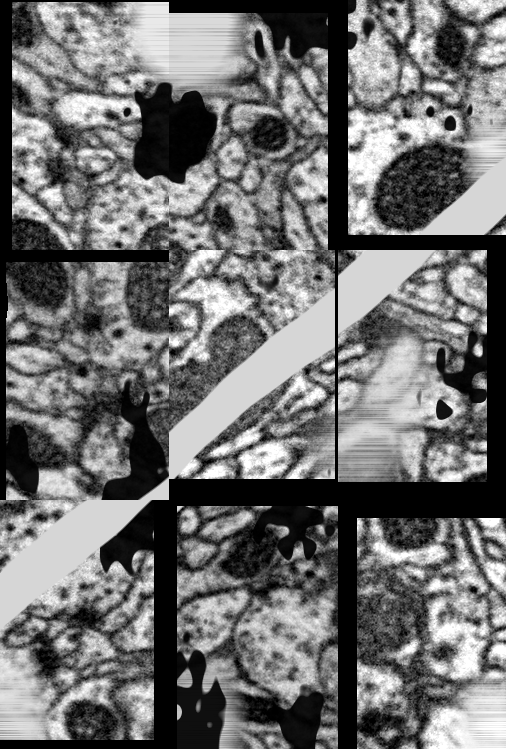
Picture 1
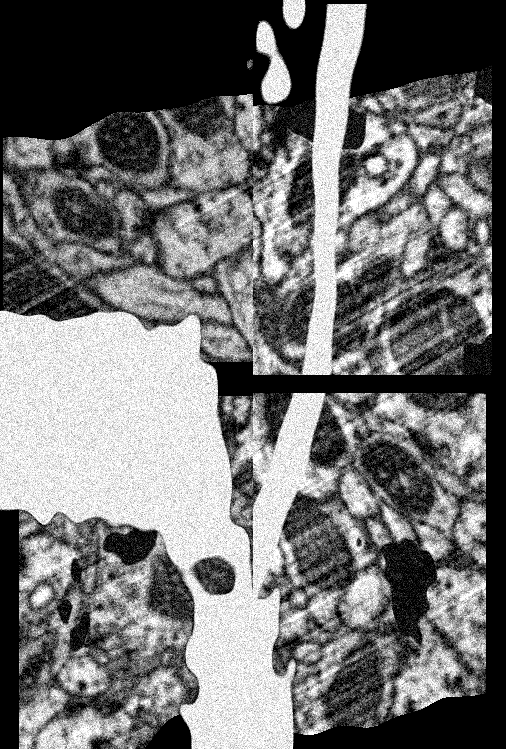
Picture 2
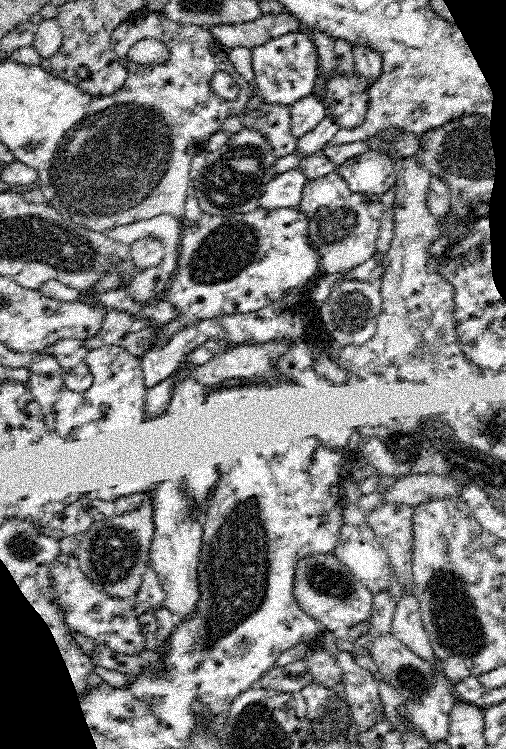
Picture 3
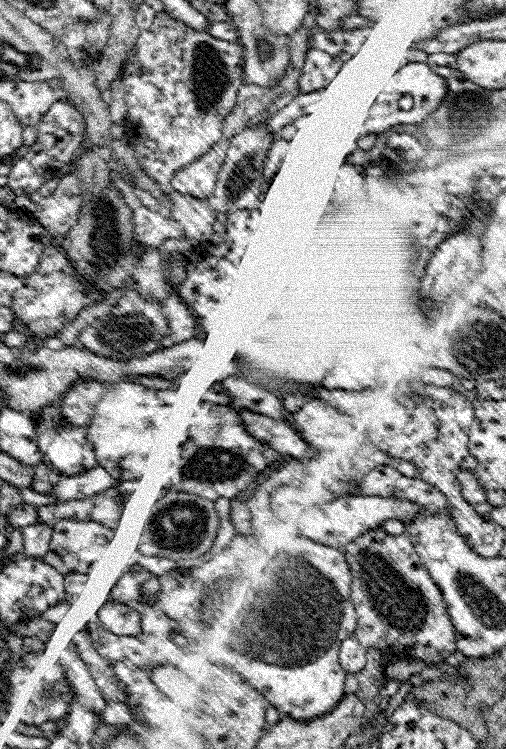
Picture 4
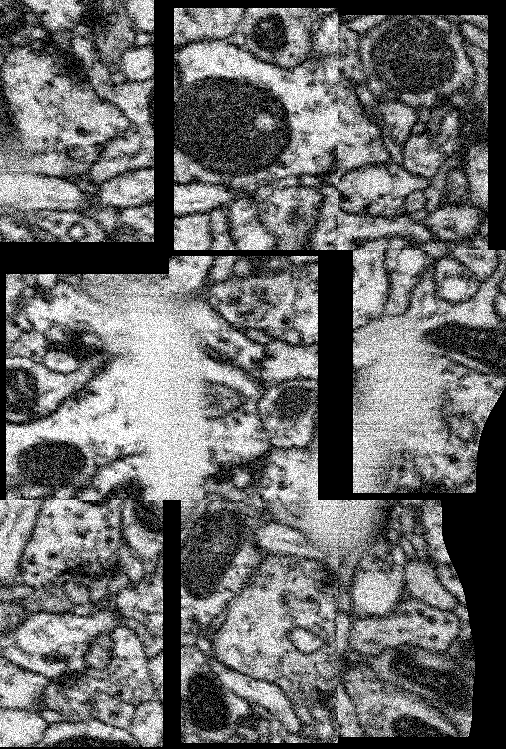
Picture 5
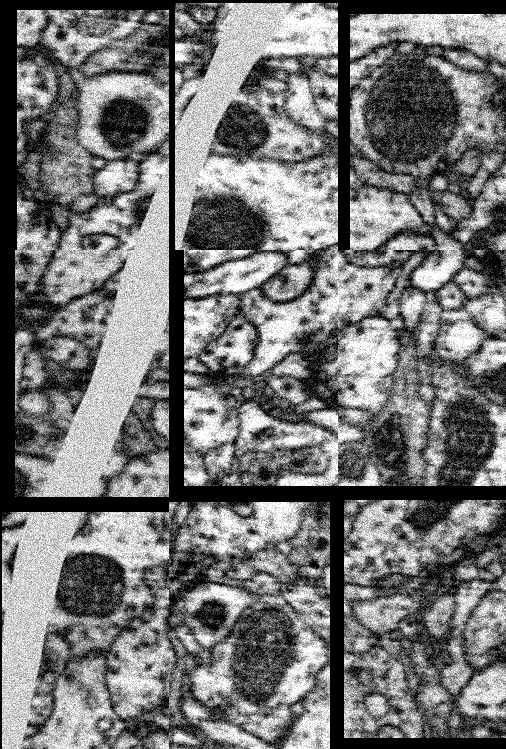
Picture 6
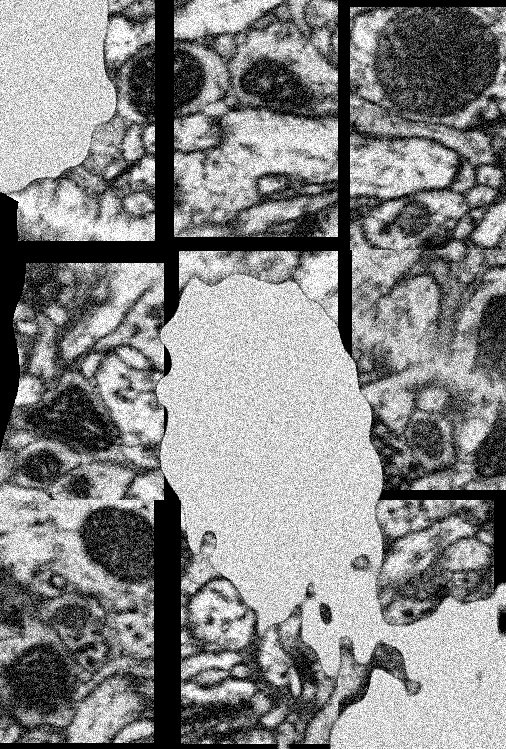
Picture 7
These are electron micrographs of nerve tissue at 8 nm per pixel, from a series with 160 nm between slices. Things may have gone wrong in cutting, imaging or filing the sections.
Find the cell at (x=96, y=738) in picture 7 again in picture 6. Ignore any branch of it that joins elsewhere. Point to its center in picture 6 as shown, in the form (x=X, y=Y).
(x=84, y=727)

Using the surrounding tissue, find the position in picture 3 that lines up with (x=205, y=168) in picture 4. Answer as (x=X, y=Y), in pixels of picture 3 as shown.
(x=403, y=547)

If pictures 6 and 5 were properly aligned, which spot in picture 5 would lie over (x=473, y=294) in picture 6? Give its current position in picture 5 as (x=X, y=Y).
(x=477, y=255)

